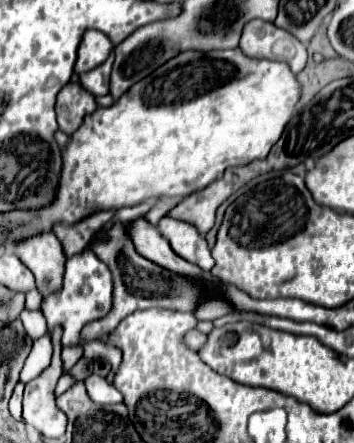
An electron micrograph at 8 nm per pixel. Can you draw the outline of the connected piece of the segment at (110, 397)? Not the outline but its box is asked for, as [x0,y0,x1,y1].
[86,373,122,403]

